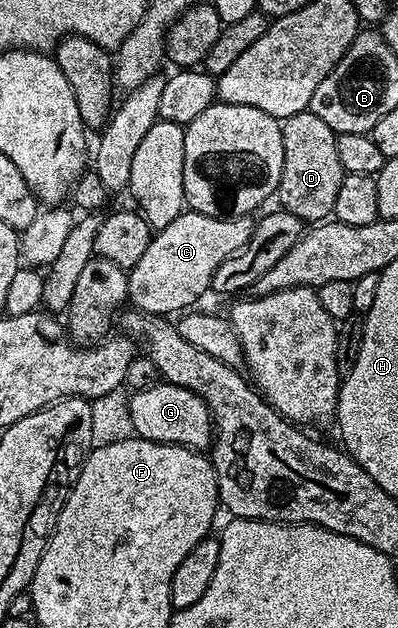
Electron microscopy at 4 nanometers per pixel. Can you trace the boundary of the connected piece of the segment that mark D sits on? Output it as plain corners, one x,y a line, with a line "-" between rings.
299,112
286,118
282,130
282,178
276,188
279,207
305,222
324,222
332,216
338,189
346,175
342,162
338,162
338,133
326,126
313,112

